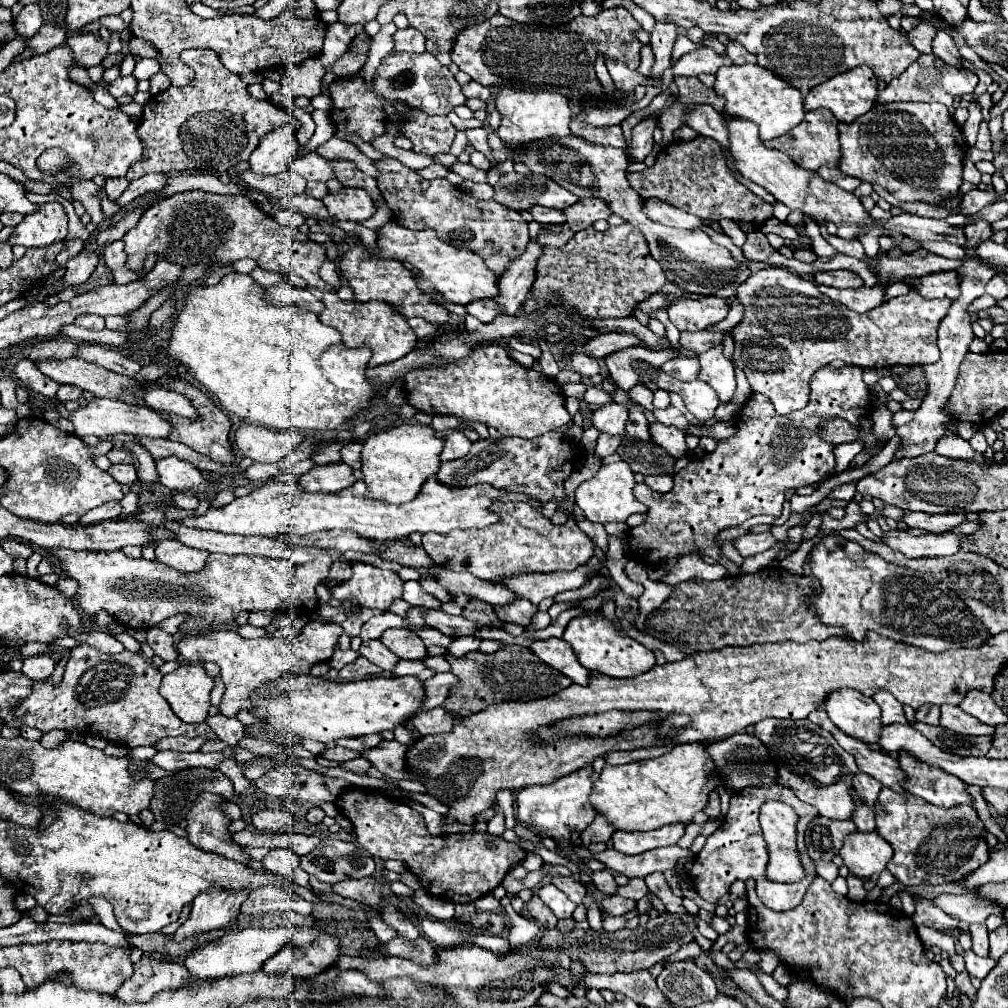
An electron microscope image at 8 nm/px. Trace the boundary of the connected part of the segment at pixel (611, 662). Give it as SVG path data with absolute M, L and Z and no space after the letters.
M605 616L573 618L565 628L563 640L567 640L573 646L579 662L585 668L611 678L633 678L649 672L655 666L655 654L647 650L643 644L639 644L637 640L629 638L623 630L615 628Z

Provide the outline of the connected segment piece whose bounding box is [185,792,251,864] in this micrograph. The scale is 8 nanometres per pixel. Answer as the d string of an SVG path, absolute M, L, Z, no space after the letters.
M201 792L197 796L195 808L185 816L189 840L205 852L215 852L223 858L247 864L251 856L233 842L233 832L229 830L231 818L223 812L223 802L221 796L213 796L211 792Z

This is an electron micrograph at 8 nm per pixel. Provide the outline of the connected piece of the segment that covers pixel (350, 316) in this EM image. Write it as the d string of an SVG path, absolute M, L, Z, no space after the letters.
M331 288L323 294L321 302L325 304L325 308L317 314L317 318L327 326L337 328L345 340L345 346L357 348L357 346L367 344L373 350L373 356L369 360L369 368L389 364L389 362L403 358L419 342L415 332L409 328L407 320L403 320L403 316L385 300L369 300L369 302L357 302L355 298L341 300L337 296L337 290Z

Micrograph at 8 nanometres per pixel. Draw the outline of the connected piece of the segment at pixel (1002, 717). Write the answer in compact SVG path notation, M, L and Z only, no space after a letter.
M971 690L965 696L965 700L959 704L959 708L963 708L965 712L969 712L971 716L979 718L981 722L985 722L989 726L999 726L999 724L1007 722L1007 714L995 704L991 694L985 694L979 690Z

